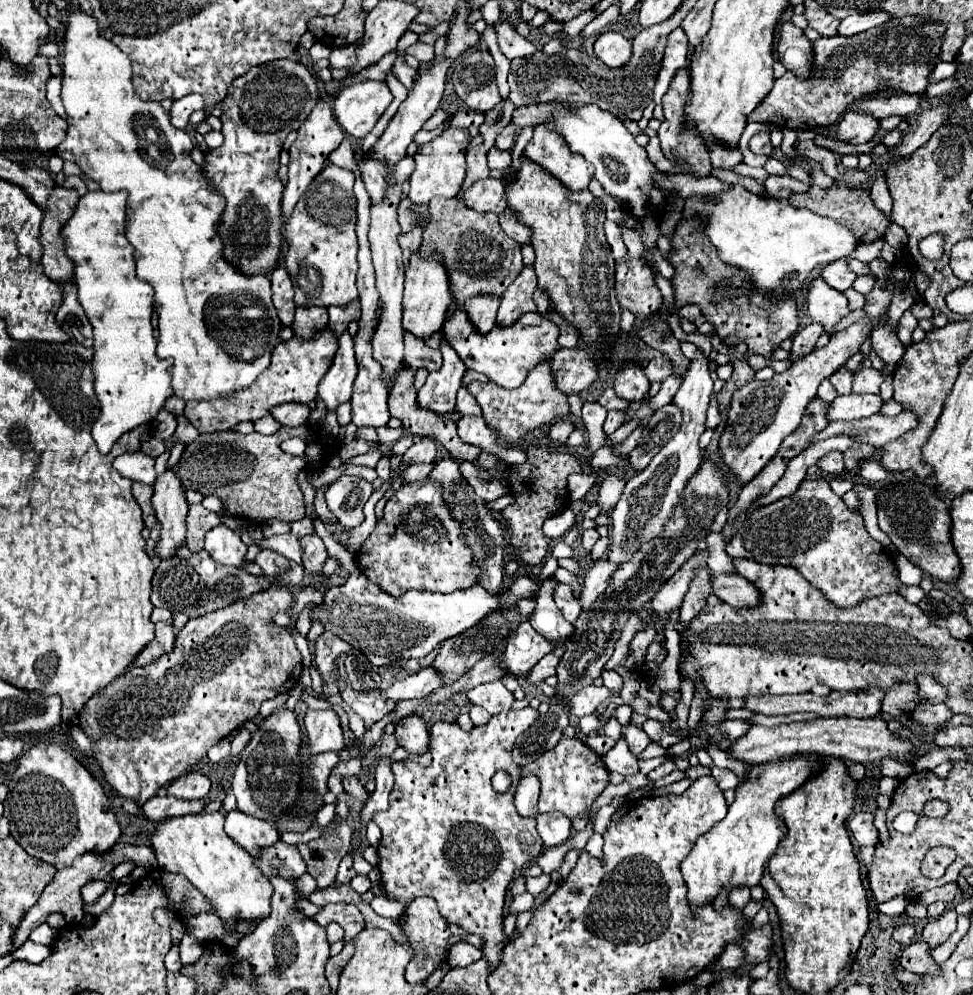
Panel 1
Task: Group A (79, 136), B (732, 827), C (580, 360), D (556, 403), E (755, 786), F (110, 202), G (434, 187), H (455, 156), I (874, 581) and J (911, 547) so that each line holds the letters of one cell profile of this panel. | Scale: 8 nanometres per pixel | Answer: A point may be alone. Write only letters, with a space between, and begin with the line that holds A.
A
B E
C
D
F
G H
I
J

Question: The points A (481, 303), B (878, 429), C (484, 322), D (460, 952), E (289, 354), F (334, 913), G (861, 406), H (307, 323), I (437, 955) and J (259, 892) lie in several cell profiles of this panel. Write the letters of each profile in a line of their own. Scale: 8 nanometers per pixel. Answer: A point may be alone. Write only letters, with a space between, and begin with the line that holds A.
A C
B
D
E
F
G
H
I
J

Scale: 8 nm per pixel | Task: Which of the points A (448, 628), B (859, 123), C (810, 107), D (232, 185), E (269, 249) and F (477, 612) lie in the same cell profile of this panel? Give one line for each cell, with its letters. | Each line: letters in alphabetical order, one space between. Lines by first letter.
A F
B
C
D E

